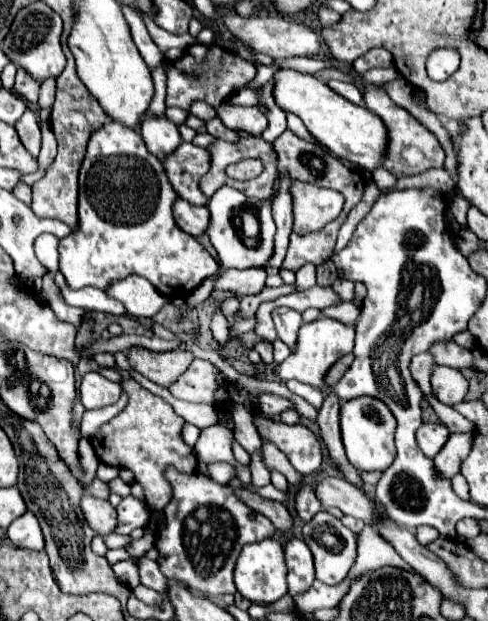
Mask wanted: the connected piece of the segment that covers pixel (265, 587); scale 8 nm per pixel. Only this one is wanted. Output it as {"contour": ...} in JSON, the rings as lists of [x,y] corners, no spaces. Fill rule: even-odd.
{"contour":[[[264,539],[260,543],[250,543],[242,547],[242,553],[234,569],[234,583],[236,583],[236,589],[252,603],[260,603],[260,601],[274,603],[282,595],[286,595],[288,585],[286,585],[286,565],[284,565],[282,545],[276,539]]]}

